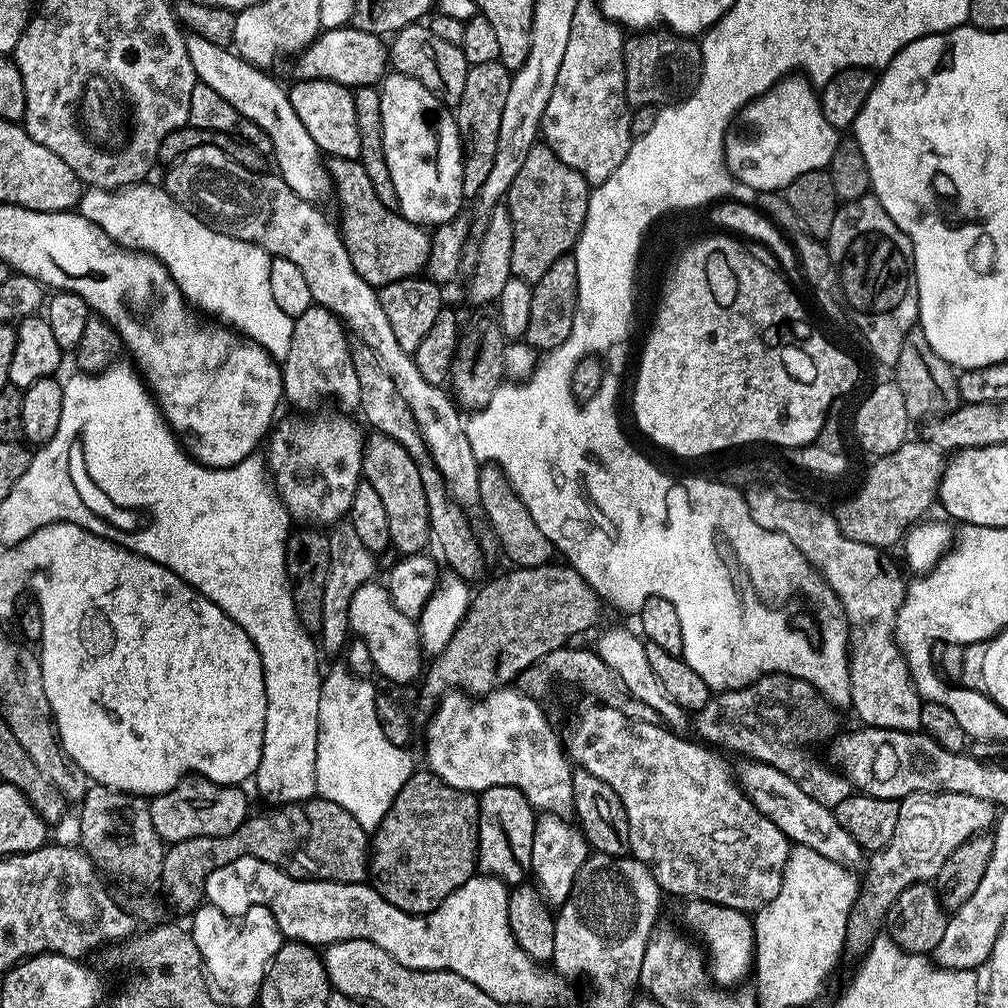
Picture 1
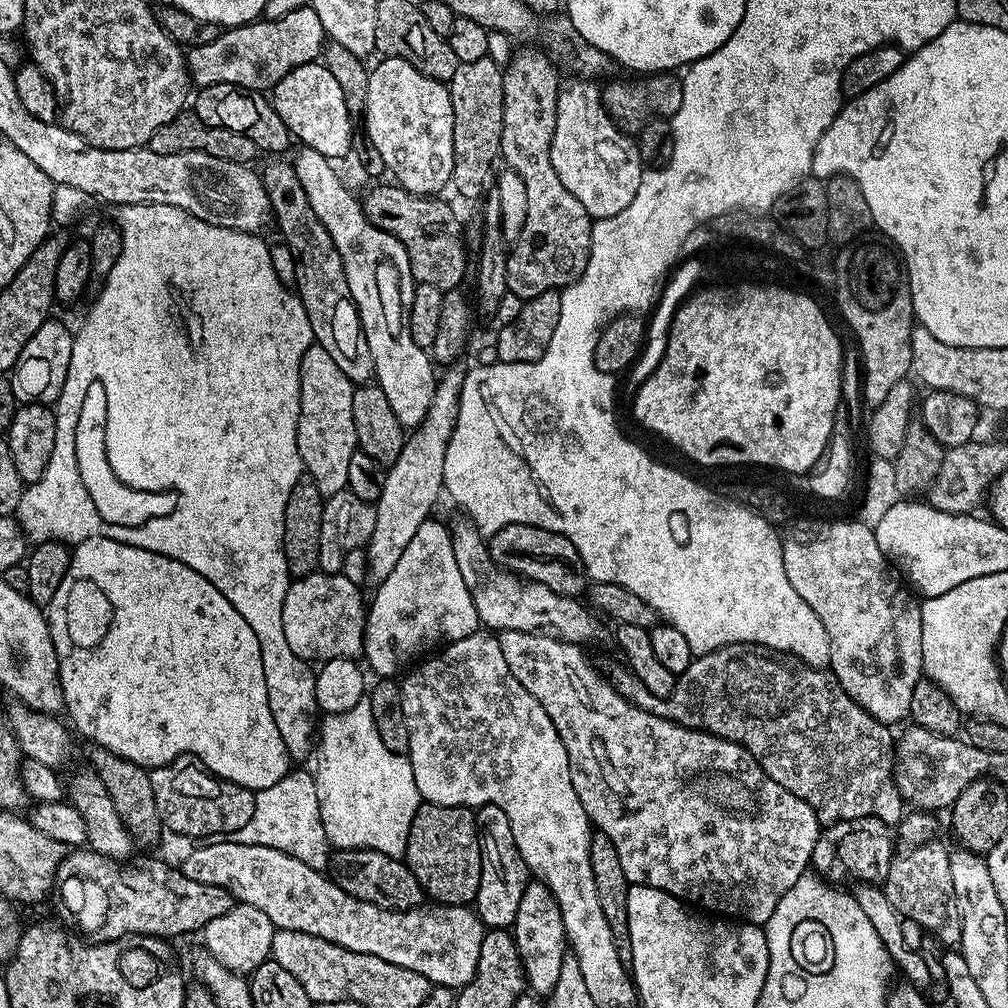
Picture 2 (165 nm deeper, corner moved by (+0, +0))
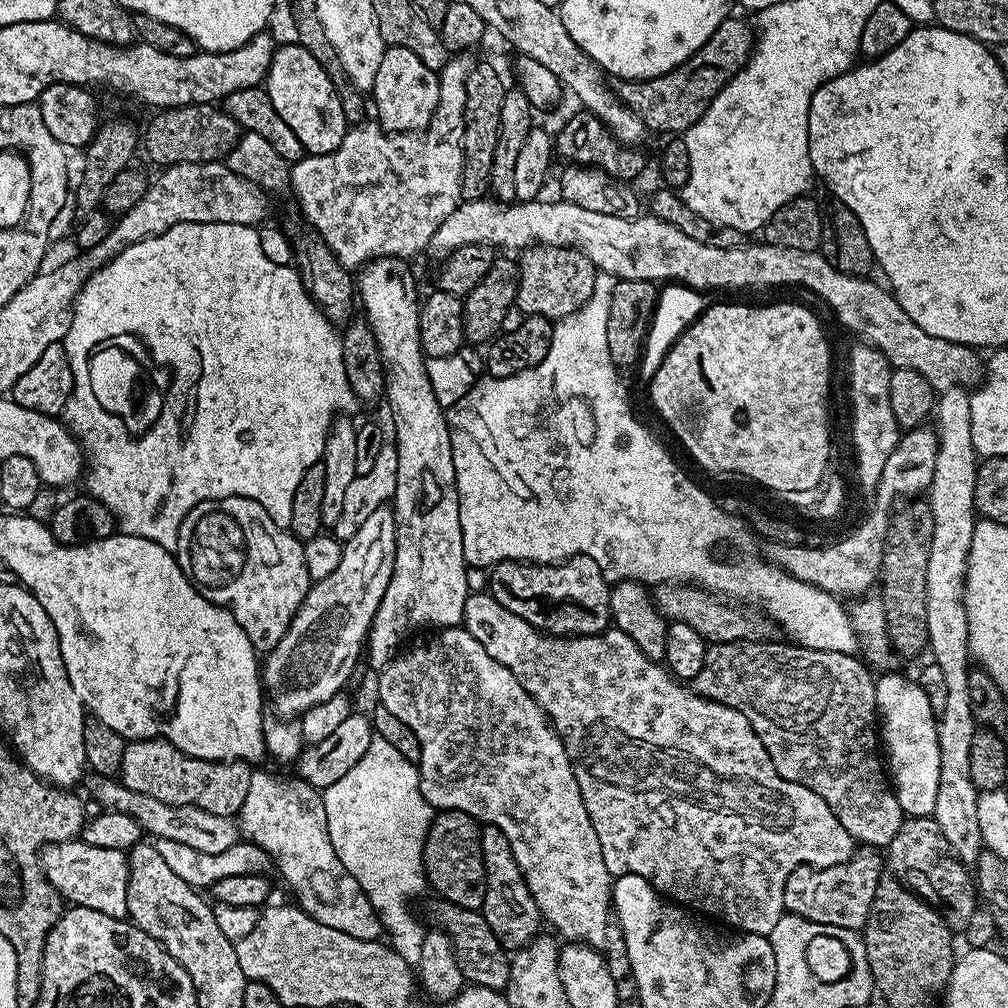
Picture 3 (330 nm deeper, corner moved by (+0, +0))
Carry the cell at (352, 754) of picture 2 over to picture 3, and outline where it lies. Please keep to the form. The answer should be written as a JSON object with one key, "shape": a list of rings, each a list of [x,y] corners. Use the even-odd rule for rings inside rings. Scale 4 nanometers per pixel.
{"shape":[[[368,756],[358,758],[358,766],[354,766],[346,778],[338,778],[334,786],[323,789],[326,826],[330,830],[330,842],[334,842],[334,854],[338,854],[338,858],[342,858],[342,866],[354,874],[358,886],[362,886],[366,898],[370,898],[370,906],[374,906],[379,916],[381,929],[387,935],[390,934],[390,947],[415,968],[422,958],[427,929],[412,914],[409,901],[426,892],[424,843],[428,837],[428,828],[432,825],[434,809],[422,794],[420,769],[413,761],[399,758],[372,759]]]}

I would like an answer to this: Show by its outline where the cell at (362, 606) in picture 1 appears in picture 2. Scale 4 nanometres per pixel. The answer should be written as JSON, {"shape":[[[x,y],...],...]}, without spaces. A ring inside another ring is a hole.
{"shape":[[[317,570],[310,576],[293,579],[291,583],[289,583],[286,602],[282,608],[282,626],[286,630],[286,642],[290,642],[290,650],[294,650],[294,654],[298,658],[302,658],[309,662],[315,662],[316,659],[319,659],[318,661],[320,662],[325,662],[340,657],[359,657],[364,650],[364,627],[366,625],[366,596],[364,600],[364,596],[360,591],[362,591],[361,585],[350,582],[350,579],[342,574],[325,574]]]}

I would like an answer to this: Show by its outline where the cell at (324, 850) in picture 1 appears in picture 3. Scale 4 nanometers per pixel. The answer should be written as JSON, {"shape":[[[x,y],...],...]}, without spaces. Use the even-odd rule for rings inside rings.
{"shape":[[[437,899],[435,903],[432,916],[440,923],[437,925],[442,931],[451,938],[452,948],[458,958],[458,970],[462,970],[465,981],[478,988],[507,989],[510,978],[510,956],[498,942],[498,938],[494,938],[494,930],[490,930],[483,911],[463,908],[442,899]]]}

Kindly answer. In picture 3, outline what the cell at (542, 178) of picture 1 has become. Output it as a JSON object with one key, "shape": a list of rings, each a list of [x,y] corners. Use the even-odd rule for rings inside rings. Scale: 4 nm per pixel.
{"shape":[[[549,244],[529,246],[519,253],[520,289],[516,292],[515,305],[520,307],[525,317],[542,315],[550,321],[564,320],[574,314],[594,294],[594,282],[598,269],[590,262],[585,252],[578,252],[575,248],[555,248]]]}

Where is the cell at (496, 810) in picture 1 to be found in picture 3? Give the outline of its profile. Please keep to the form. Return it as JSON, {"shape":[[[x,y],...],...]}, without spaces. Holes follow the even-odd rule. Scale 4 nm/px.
{"shape":[[[493,824],[481,827],[480,841],[486,870],[486,898],[482,909],[486,922],[504,949],[515,950],[526,946],[541,931],[542,917],[514,858],[514,850],[510,850],[506,834],[502,834],[502,830]]]}

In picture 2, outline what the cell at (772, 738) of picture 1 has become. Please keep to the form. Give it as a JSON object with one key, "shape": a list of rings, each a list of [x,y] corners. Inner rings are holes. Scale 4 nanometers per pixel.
{"shape":[[[731,644],[730,646],[722,646],[705,656],[695,657],[691,666],[677,675],[676,685],[669,696],[650,694],[650,690],[646,690],[646,685],[640,682],[636,675],[624,666],[614,669],[612,673],[610,672],[610,679],[616,692],[622,694],[634,706],[658,714],[658,718],[666,718],[670,722],[693,728],[699,732],[709,732],[718,738],[726,738],[730,742],[745,748],[760,763],[762,770],[766,770],[766,774],[770,774],[770,778],[774,778],[774,782],[778,782],[778,786],[790,790],[790,794],[802,798],[802,802],[806,802],[816,811],[816,817],[820,820],[821,825],[827,826],[836,823],[838,820],[853,820],[854,818],[878,818],[889,826],[896,826],[906,815],[906,801],[900,797],[896,779],[892,777],[894,736],[888,733],[891,732],[889,725],[878,722],[850,694],[846,694],[846,690],[842,690],[842,686],[836,681],[831,671],[823,668],[811,668],[803,660],[799,660],[797,656],[791,656],[788,652],[779,652],[761,644]]]}

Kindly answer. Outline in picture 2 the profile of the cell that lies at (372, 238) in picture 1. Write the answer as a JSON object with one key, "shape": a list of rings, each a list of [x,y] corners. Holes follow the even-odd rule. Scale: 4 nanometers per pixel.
{"shape":[[[395,183],[380,184],[368,197],[363,197],[362,207],[368,221],[376,228],[394,234],[410,258],[412,279],[422,284],[433,284],[441,292],[461,287],[464,275],[469,275],[468,244],[464,241],[464,228],[456,212],[444,198],[421,198],[413,196]],[[469,268],[469,270],[468,270]]]}

